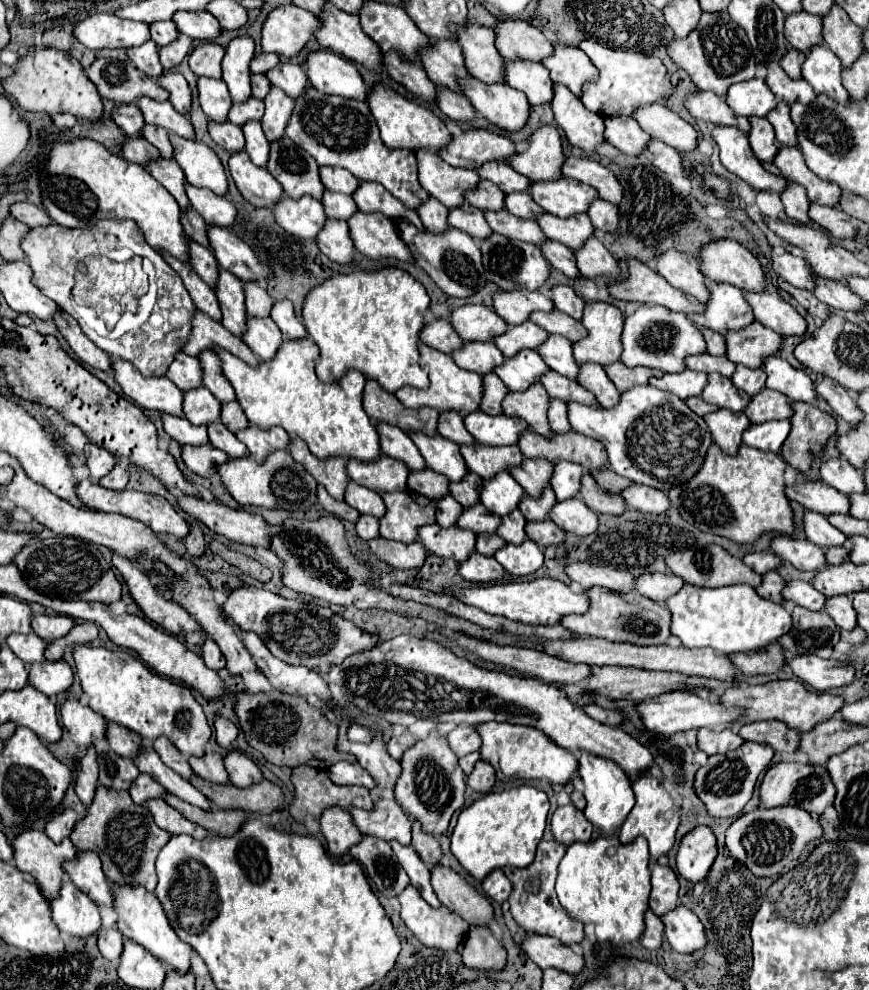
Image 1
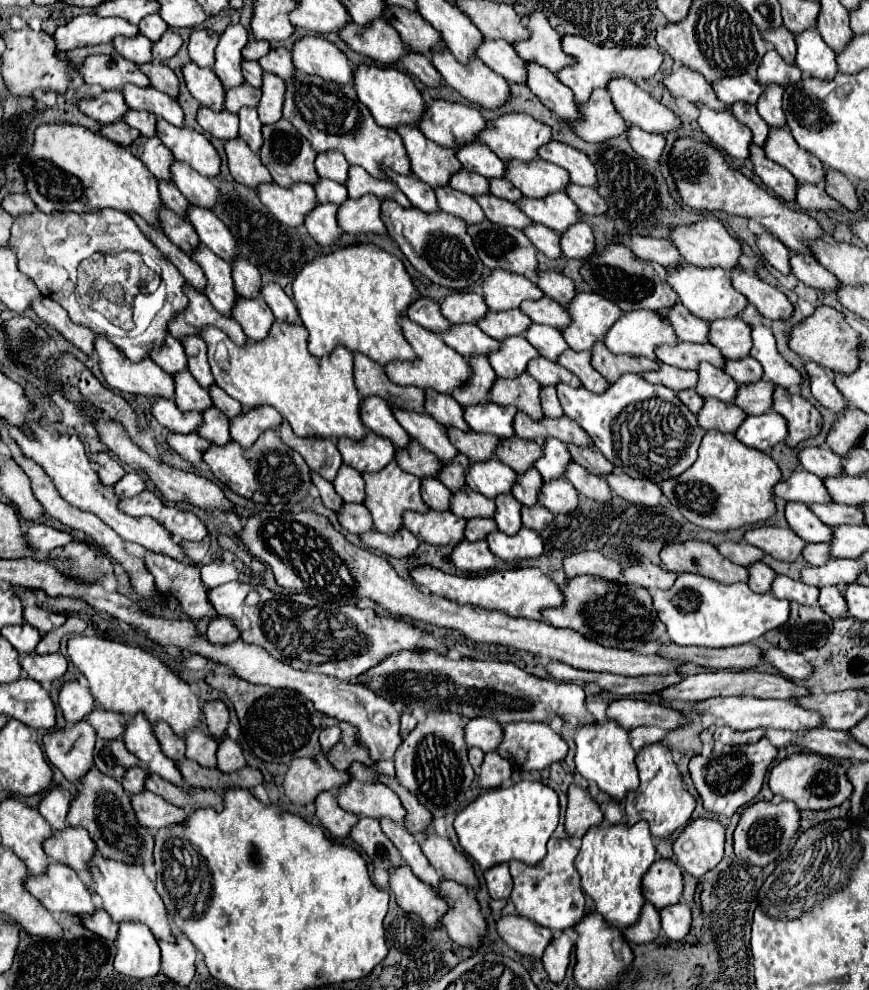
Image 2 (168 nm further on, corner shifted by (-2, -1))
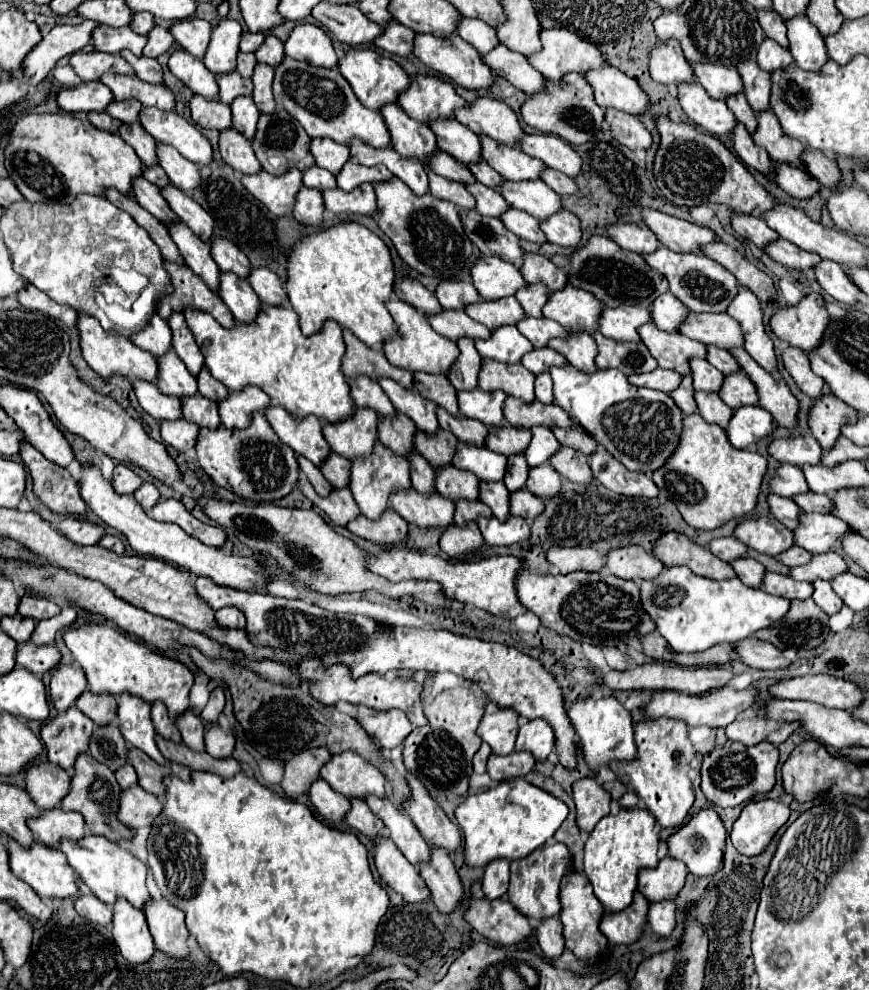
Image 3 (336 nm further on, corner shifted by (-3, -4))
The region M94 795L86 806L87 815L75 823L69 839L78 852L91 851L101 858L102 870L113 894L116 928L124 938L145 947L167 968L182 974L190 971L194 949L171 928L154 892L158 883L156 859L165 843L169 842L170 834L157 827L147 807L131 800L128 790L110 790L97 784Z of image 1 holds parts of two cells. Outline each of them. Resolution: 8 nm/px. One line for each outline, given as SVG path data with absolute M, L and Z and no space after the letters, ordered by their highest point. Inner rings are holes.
M97 784L95 797L86 806L87 815L75 823L69 839L78 852L91 851L101 858L108 882L142 886L154 892L158 883L156 859L170 834L157 827L151 812L131 800L128 790L110 790Z
M109 882L109 887L113 894L112 908L117 915L116 928L124 938L131 939L145 947L146 951L155 955L156 959L167 968L173 968L182 974L190 971L191 955L194 949L188 943L184 943L171 928L167 914L155 892L147 891L142 886L128 886L115 882Z

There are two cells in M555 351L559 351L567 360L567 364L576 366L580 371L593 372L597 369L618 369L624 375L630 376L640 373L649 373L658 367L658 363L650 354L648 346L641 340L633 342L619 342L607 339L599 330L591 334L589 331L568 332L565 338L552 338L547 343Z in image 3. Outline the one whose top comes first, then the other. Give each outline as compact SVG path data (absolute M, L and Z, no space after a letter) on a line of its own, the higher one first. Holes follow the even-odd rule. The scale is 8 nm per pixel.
M599 330L593 333L597 344L595 365L597 369L618 369L630 376L649 373L658 367L658 363L650 354L648 346L641 340L619 342L607 339Z
M589 331L568 332L565 338L552 338L547 346L559 351L566 358L567 364L576 366L580 371L597 370L595 357L598 348L593 334Z

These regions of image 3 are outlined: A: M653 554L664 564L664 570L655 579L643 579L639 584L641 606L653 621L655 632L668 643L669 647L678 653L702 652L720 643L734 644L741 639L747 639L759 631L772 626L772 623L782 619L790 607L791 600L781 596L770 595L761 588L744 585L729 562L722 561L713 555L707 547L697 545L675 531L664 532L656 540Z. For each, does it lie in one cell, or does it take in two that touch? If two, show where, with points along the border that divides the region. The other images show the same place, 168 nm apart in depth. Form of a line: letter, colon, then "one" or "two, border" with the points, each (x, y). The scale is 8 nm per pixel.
A: two, border (665, 566), (685, 565), (700, 576), (714, 579), (736, 576)

